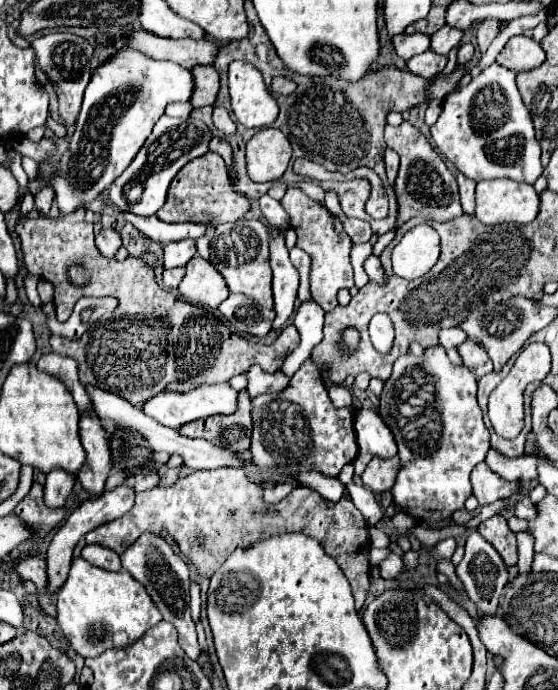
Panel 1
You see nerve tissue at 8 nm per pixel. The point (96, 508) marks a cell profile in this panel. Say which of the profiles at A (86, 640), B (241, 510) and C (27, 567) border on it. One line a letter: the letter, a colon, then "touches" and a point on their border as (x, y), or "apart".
A: touches (67, 574)
B: touches (115, 519)
C: touches (46, 576)

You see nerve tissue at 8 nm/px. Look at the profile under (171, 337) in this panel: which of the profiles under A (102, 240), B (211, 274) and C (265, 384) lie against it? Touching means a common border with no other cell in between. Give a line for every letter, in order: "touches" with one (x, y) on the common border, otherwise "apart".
A: touches (99, 250)
B: touches (195, 304)
C: touches (263, 369)

